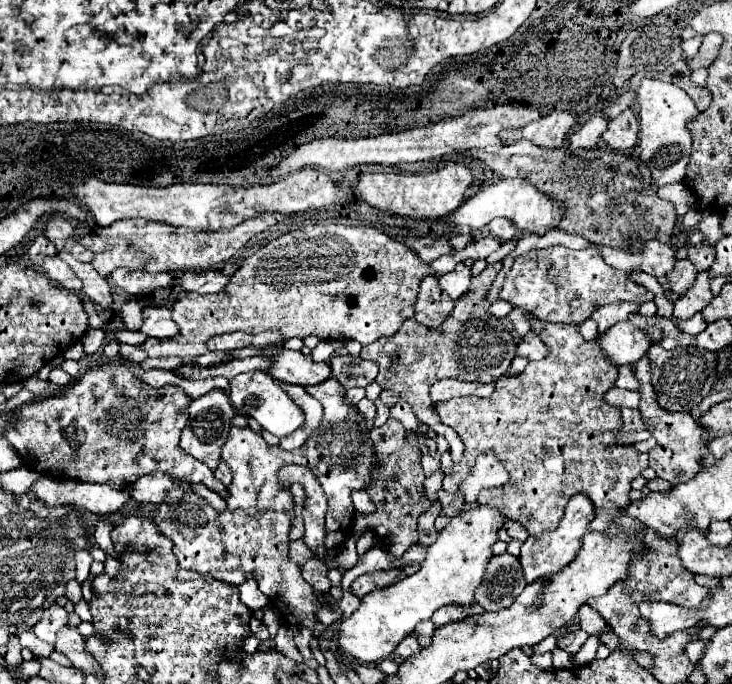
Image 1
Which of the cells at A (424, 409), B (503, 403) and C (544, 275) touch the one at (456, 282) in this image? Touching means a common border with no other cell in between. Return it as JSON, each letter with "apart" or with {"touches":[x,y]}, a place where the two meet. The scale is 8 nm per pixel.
{"A":{"touches":[465,289]},"B":"apart","C":"apart"}

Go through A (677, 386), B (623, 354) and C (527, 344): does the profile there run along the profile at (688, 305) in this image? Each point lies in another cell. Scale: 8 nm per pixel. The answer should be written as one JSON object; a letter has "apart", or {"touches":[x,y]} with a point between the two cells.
{"A":"apart","B":"apart","C":"apart"}

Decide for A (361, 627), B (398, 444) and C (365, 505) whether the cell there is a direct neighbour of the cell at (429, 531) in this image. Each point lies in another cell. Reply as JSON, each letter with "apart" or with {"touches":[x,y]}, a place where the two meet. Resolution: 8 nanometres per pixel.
{"A":{"touches":[435,541]},"B":{"touches":[417,523]},"C":"apart"}

